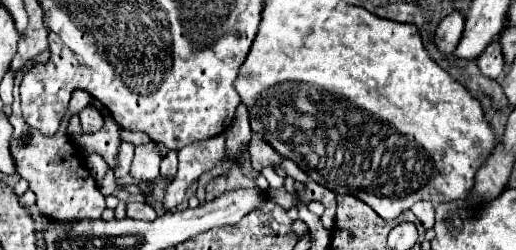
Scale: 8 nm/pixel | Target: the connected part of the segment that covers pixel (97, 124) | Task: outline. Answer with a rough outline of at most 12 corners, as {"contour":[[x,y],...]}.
{"contour":[[85,107],[81,127],[85,133],[97,133],[103,117],[95,107]]}

